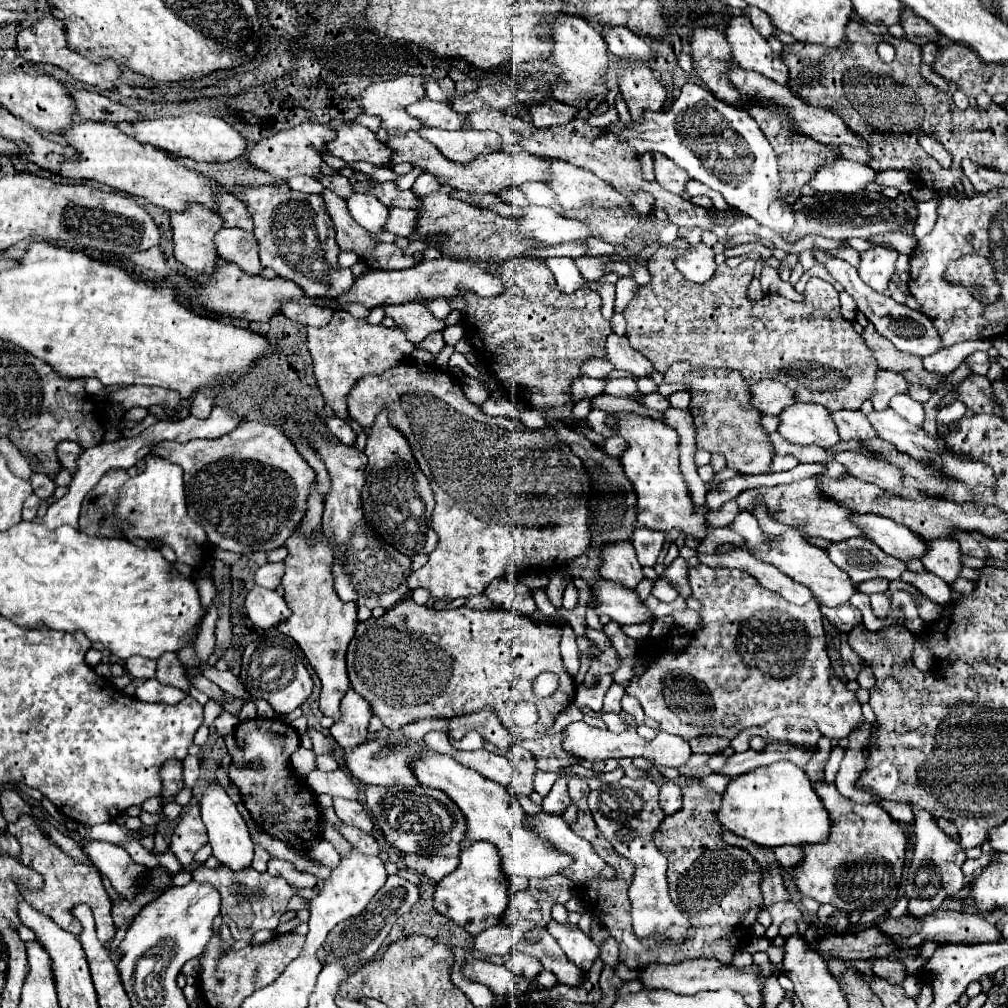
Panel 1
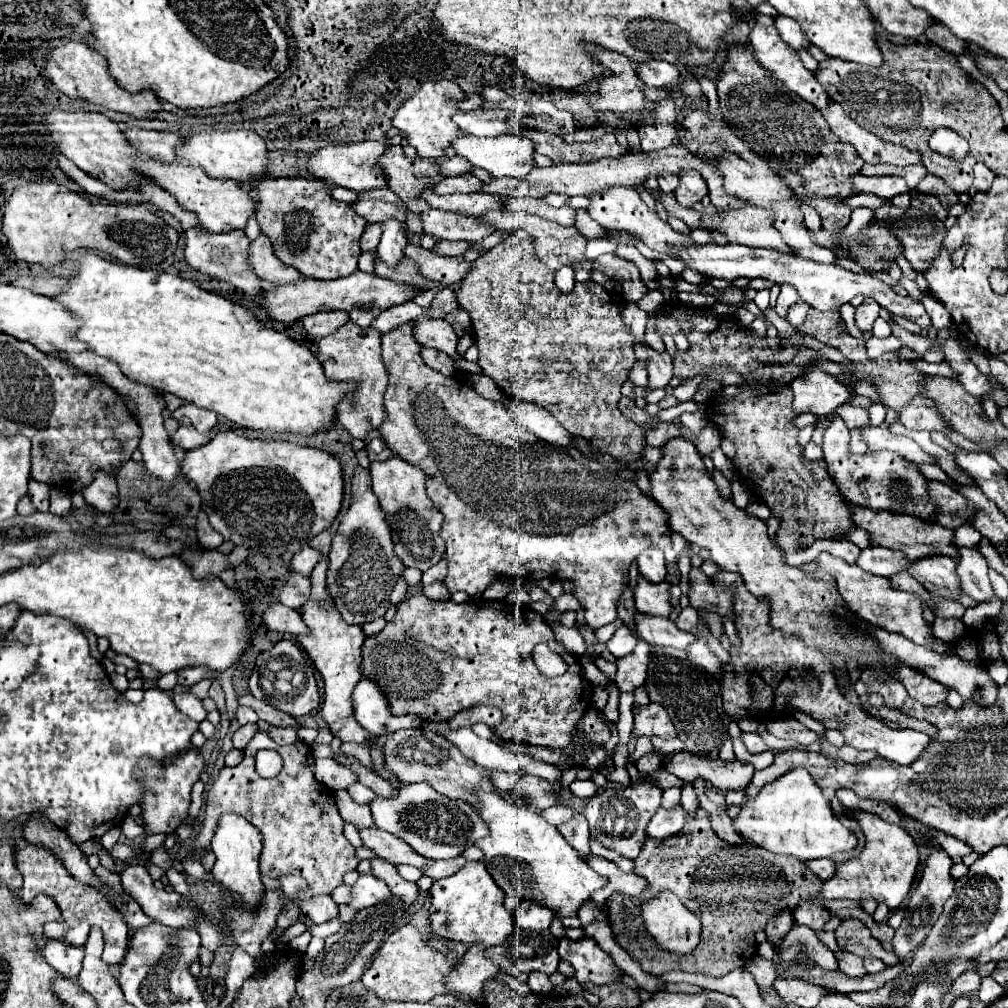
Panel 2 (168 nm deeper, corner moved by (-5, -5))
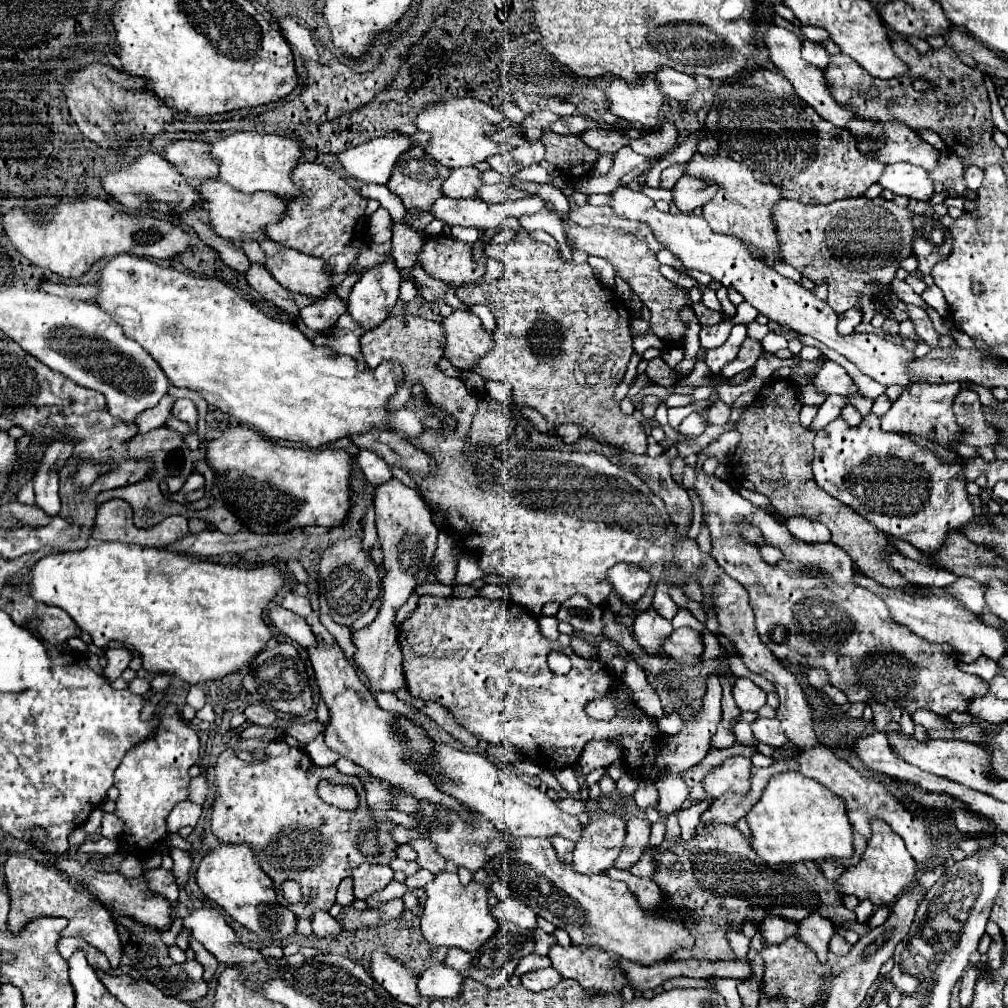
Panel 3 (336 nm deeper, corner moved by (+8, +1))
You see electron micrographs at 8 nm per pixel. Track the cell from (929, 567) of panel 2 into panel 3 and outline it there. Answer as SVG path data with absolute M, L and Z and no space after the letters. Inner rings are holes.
M956 578L956 582L952 582L950 586L944 586L944 592L974 614L984 610L984 588L972 578Z

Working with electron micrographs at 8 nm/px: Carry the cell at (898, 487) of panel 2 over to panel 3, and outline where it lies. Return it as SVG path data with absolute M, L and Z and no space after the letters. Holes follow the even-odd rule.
M874 414L866 416L858 428L850 428L842 418L836 418L824 430L816 432L812 472L818 486L822 486L822 490L826 490L830 496L854 508L878 530L906 540L922 552L938 550L950 530L958 530L962 524L974 518L974 508L968 502L968 492L964 488L966 478L960 466L942 462L926 448L916 446L894 432L882 432L880 420Z

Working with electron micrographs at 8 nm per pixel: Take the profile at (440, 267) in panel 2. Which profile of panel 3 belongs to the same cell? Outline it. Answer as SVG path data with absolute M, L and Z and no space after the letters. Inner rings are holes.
M430 236L416 254L418 264L436 280L450 286L462 286L484 274L484 268L474 264L472 246L452 236Z

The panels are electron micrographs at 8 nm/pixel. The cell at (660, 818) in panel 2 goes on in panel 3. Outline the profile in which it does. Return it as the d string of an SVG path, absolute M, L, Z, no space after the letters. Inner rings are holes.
M630 816L626 830L628 830L628 834L626 834L622 852L620 852L618 860L614 862L614 866L622 868L622 870L628 870L632 864L636 864L640 860L642 852L646 850L648 842L650 842L650 822L638 818L638 816Z

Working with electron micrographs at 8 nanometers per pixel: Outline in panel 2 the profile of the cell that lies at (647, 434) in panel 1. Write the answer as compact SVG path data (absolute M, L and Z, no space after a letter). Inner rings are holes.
M671 440L665 446L665 456L657 462L657 470L649 474L649 480L653 498L669 514L669 528L679 532L691 544L709 550L711 560L717 562L721 570L739 574L751 594L769 602L769 624L779 628L783 636L799 636L803 642L817 646L821 652L843 654L847 660L855 660L861 670L879 668L891 680L901 682L909 696L923 706L935 706L947 700L949 690L943 684L923 676L923 672L917 668L901 664L901 660L895 660L895 656L883 652L877 640L867 632L857 634L849 644L849 612L845 600L835 588L835 578L831 578L827 572L803 572L801 568L785 564L779 548L767 534L767 524L757 516L747 514L743 508L737 508L733 500L727 500L719 494L697 448L689 440Z

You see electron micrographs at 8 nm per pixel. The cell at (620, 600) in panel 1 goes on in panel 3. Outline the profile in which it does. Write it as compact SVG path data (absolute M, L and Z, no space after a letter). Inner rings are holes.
M678 628L670 636L666 636L662 650L668 656L678 658L684 664L696 664L696 658L704 652L704 644L700 634L692 628Z

